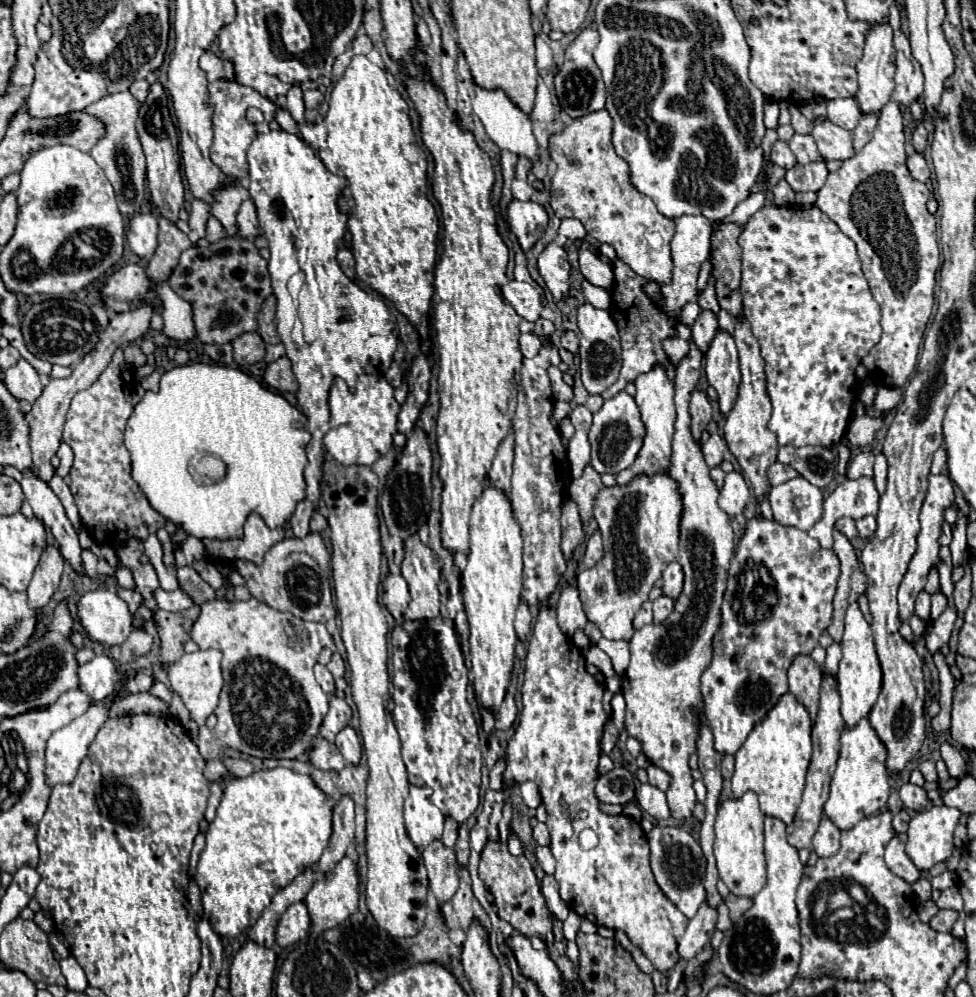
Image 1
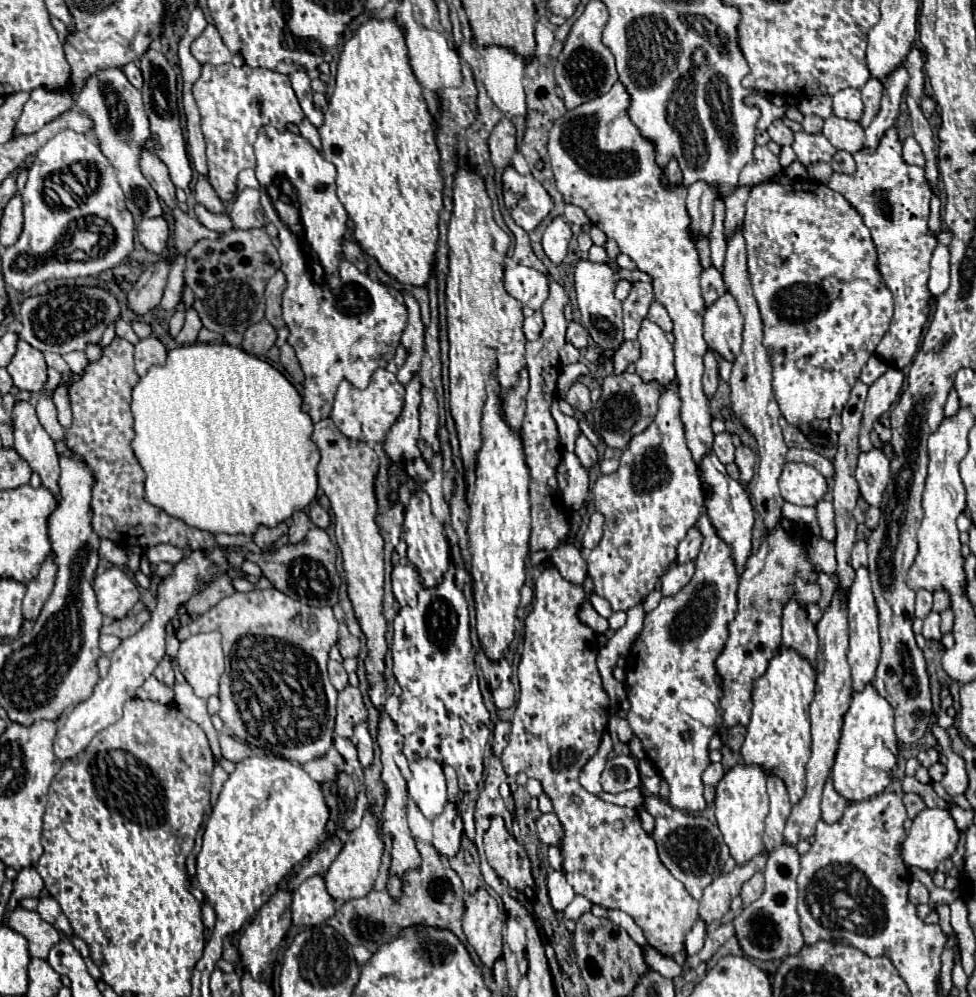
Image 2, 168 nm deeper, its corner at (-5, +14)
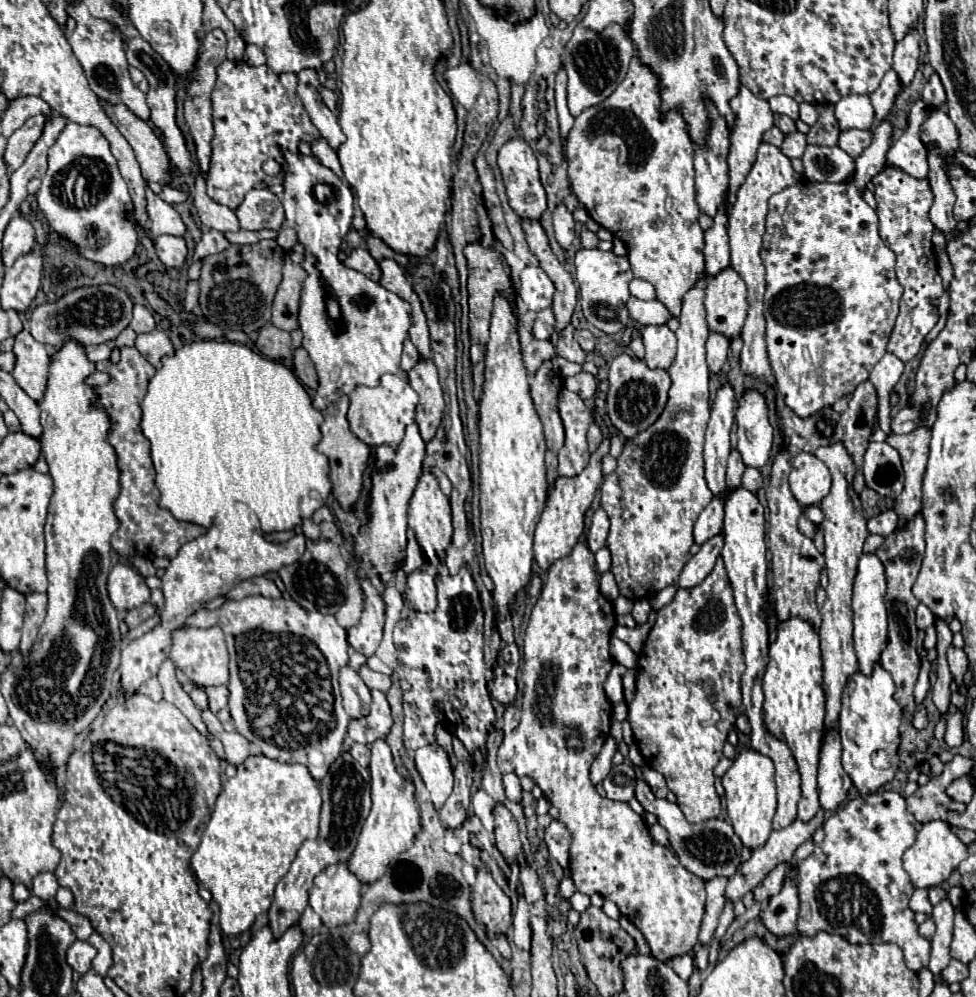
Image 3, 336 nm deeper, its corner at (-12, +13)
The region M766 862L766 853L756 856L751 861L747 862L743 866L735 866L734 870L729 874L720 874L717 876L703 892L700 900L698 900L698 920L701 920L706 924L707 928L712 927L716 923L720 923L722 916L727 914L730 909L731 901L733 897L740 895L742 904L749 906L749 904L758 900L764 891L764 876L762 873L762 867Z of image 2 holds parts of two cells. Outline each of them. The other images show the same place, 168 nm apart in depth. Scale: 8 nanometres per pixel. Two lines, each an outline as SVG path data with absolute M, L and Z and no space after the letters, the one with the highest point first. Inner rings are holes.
M761 853L743 866L735 866L729 874L717 876L698 900L698 920L707 928L720 923L722 916L729 912L733 897L740 895L742 884L762 871L765 862L766 853Z
M762 871L756 872L750 880L744 882L740 891L743 907L749 906L749 904L758 900L761 894L763 894L764 887L765 884Z

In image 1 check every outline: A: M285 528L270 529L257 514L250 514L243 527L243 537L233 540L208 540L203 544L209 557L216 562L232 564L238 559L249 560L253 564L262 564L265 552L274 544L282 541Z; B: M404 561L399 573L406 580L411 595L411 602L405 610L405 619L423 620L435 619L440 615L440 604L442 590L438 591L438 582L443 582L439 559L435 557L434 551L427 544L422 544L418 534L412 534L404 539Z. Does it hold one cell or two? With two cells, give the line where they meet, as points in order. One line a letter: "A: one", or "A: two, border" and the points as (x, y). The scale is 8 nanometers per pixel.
A: one
B: one

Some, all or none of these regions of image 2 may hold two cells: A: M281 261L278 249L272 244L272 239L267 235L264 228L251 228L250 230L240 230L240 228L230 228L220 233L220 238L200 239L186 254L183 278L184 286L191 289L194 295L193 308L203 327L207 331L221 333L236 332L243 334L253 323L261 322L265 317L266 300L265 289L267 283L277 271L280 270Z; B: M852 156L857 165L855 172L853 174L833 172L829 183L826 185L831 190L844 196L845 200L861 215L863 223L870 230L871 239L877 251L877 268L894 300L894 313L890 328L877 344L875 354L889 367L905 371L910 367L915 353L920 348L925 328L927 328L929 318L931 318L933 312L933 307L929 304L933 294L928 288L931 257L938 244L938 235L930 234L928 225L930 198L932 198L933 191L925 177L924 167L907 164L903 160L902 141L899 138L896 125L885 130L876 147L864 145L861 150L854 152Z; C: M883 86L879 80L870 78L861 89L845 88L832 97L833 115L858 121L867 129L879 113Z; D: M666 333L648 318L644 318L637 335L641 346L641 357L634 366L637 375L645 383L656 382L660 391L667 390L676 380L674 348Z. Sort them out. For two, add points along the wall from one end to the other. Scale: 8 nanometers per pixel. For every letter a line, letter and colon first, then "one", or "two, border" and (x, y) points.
A: one
B: one
C: two, border (860, 89), (863, 111), (861, 117), (857, 120)
D: one

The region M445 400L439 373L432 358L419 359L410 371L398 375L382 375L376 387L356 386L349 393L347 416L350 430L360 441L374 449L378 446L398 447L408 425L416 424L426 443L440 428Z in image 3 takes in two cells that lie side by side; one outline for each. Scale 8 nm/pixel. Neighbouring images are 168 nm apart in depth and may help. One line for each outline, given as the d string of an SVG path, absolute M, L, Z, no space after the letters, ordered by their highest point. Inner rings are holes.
M421 358L410 371L404 373L404 376L419 396L415 424L418 426L422 440L428 443L440 428L445 409L438 368L432 358Z
M404 373L382 375L376 387L356 386L349 393L347 416L350 430L360 441L374 449L378 446L398 447L408 425L415 424L419 396L410 387Z

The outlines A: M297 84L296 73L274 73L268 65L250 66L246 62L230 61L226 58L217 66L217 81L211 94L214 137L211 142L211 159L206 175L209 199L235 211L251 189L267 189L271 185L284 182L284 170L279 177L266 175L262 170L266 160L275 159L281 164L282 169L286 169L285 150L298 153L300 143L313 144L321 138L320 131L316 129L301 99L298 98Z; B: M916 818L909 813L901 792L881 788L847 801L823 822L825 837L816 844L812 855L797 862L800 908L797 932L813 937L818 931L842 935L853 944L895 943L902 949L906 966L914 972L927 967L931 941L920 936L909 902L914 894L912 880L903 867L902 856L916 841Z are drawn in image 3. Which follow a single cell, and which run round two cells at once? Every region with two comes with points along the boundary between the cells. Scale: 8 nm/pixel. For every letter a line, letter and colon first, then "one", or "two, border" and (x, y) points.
A: one
B: one

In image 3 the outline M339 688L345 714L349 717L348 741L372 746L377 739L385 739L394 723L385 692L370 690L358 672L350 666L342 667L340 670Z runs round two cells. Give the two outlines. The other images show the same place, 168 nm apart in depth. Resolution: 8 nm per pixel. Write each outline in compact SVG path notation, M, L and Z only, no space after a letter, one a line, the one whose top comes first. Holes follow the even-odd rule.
M350 666L342 667L339 674L342 705L349 720L361 719L371 711L371 690L358 672Z
M372 689L371 698L371 711L368 715L349 720L348 741L372 746L377 739L385 739L390 733L394 721L385 692Z

